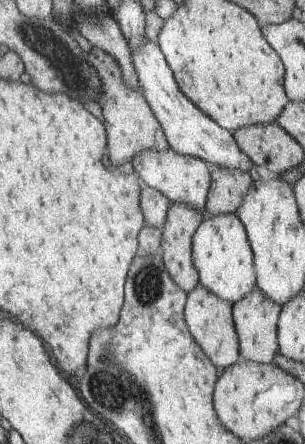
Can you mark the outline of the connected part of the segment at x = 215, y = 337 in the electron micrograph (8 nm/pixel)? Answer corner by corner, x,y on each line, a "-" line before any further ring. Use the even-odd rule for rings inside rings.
200,283
196,289
189,293
187,308
185,309
185,317
192,335
208,354
208,357
216,364
216,367
220,369
220,373
226,368
238,364
242,359
241,343
233,316
233,306
232,302
218,297

